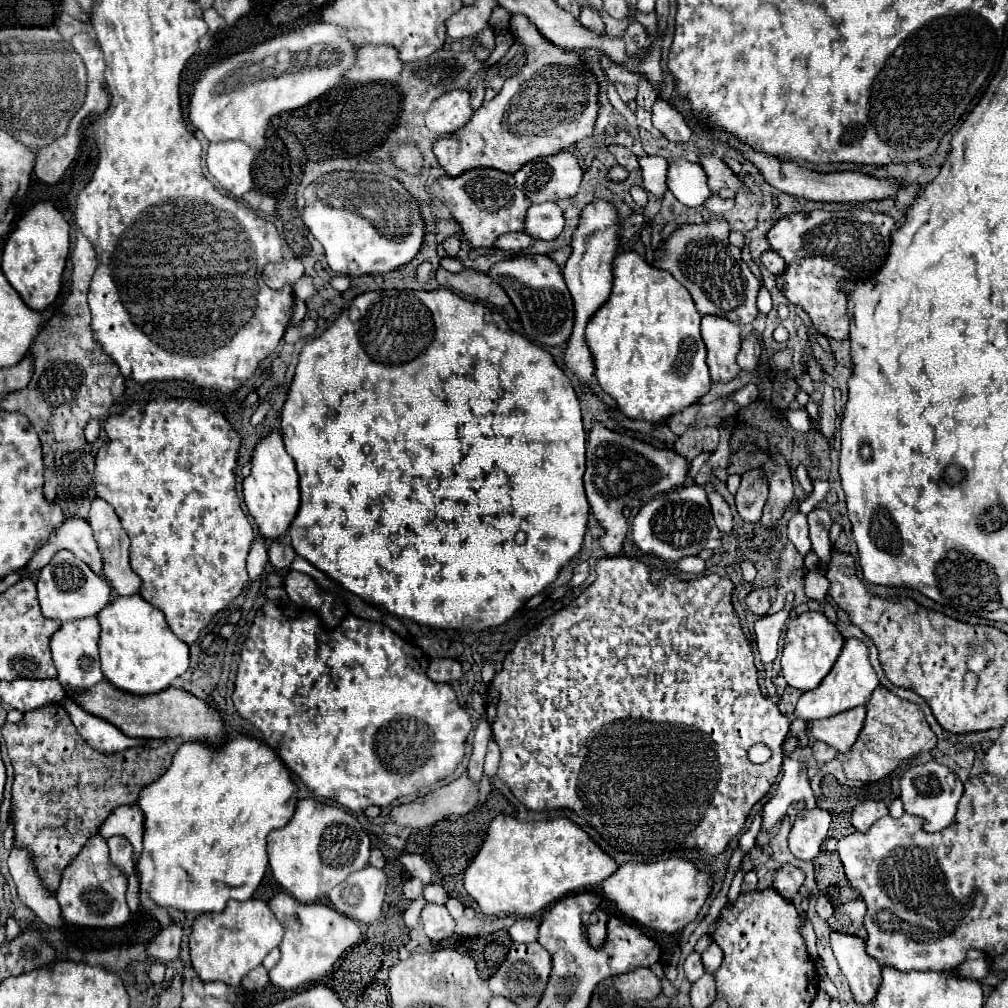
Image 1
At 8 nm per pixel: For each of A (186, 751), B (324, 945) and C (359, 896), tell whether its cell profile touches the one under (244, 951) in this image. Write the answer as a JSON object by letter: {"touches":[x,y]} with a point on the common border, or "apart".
{"A":{"touches":[225,906]},"B":{"touches":[279,923]},"C":"apart"}

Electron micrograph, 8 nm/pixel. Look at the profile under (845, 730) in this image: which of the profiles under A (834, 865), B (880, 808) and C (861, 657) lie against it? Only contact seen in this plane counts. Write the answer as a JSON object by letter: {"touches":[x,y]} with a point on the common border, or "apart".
{"A":"apart","B":"apart","C":{"touches":[831,715]}}

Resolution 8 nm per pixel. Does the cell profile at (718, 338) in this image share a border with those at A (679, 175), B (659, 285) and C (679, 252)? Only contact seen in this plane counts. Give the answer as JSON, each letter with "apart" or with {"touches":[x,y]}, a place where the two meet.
{"A":"apart","B":{"touches":[706,350]},"C":{"touches":[722,317]}}

